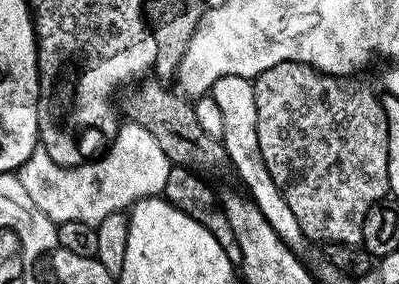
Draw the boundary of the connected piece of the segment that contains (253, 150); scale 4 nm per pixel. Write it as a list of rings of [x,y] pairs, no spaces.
[[[221,76],[221,80],[213,84],[209,96],[217,100],[217,108],[221,108],[221,117],[225,124],[221,141],[229,159],[230,169],[235,169],[239,173],[240,180],[243,181],[242,189],[251,190],[247,191],[251,201],[265,216],[265,220],[269,220],[269,224],[275,229],[277,236],[281,236],[283,243],[296,254],[306,255],[309,243],[301,232],[301,224],[297,224],[289,204],[285,204],[285,196],[281,196],[277,184],[273,184],[273,176],[269,176],[269,168],[265,168],[265,160],[261,156],[261,144],[257,144],[257,104],[254,81],[241,76]]]

